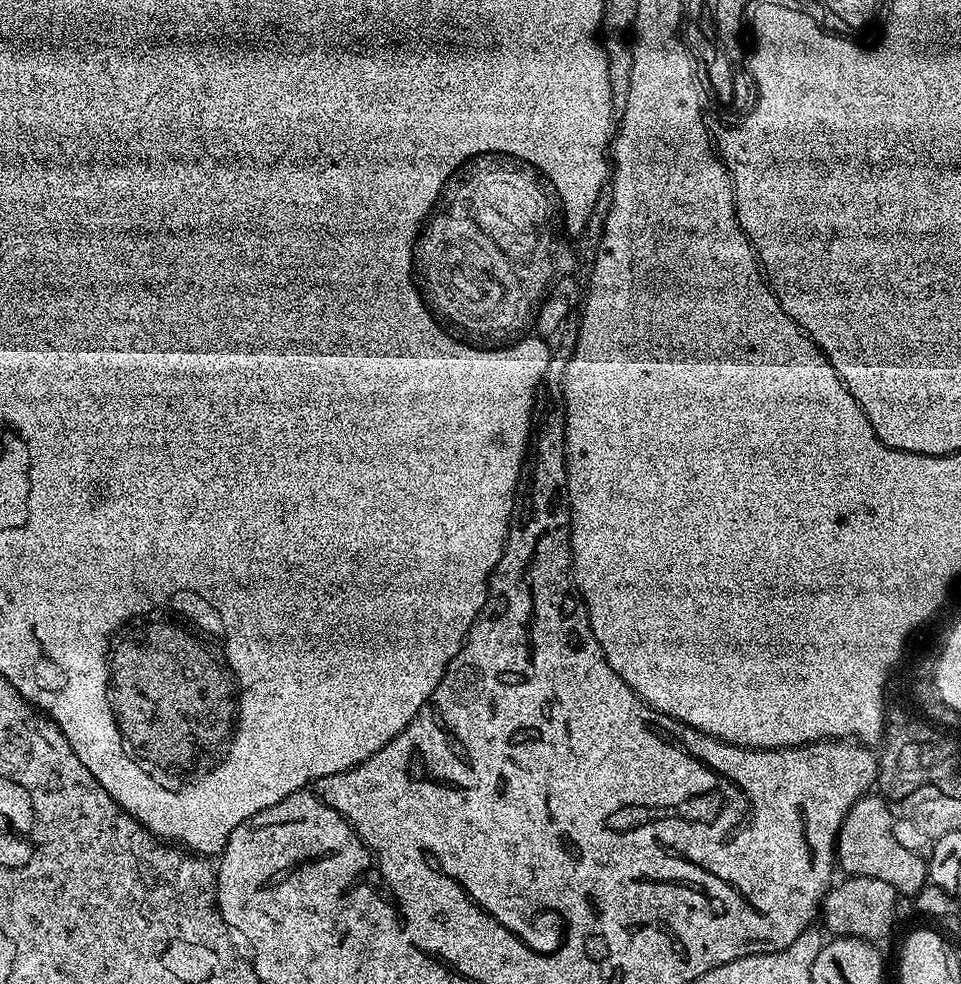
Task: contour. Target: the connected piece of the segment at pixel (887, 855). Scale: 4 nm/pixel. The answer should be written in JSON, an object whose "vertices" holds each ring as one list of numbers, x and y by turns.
{"vertices":[[869,794,850,806,836,836,836,862,839,871,844,871,844,874,878,878,894,886,901,897,915,898,929,883,927,859,919,852,906,850,906,846,894,838,892,808,880,794]]}

